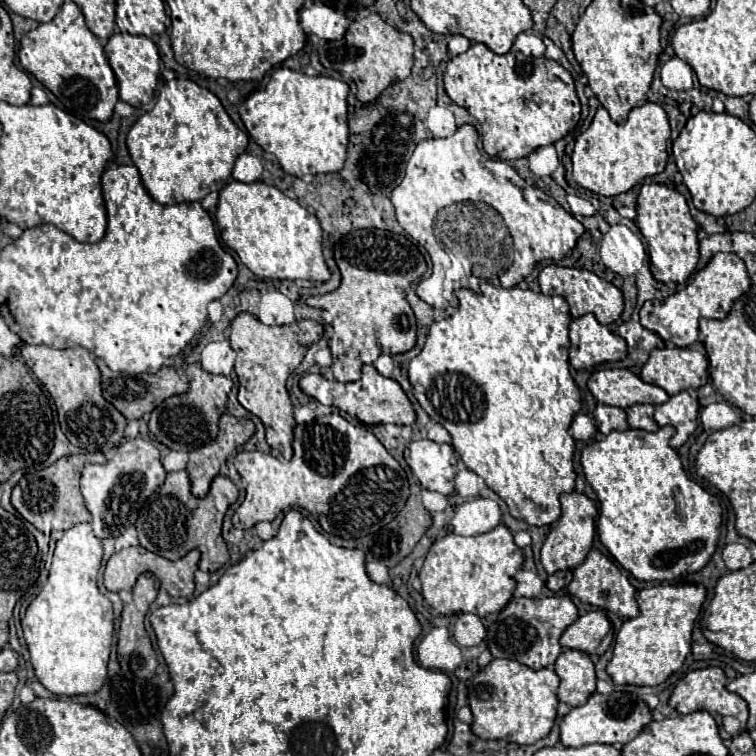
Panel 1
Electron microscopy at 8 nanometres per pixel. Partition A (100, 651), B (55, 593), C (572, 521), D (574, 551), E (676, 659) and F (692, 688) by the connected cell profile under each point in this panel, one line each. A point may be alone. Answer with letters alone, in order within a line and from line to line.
A B
C D
E
F

